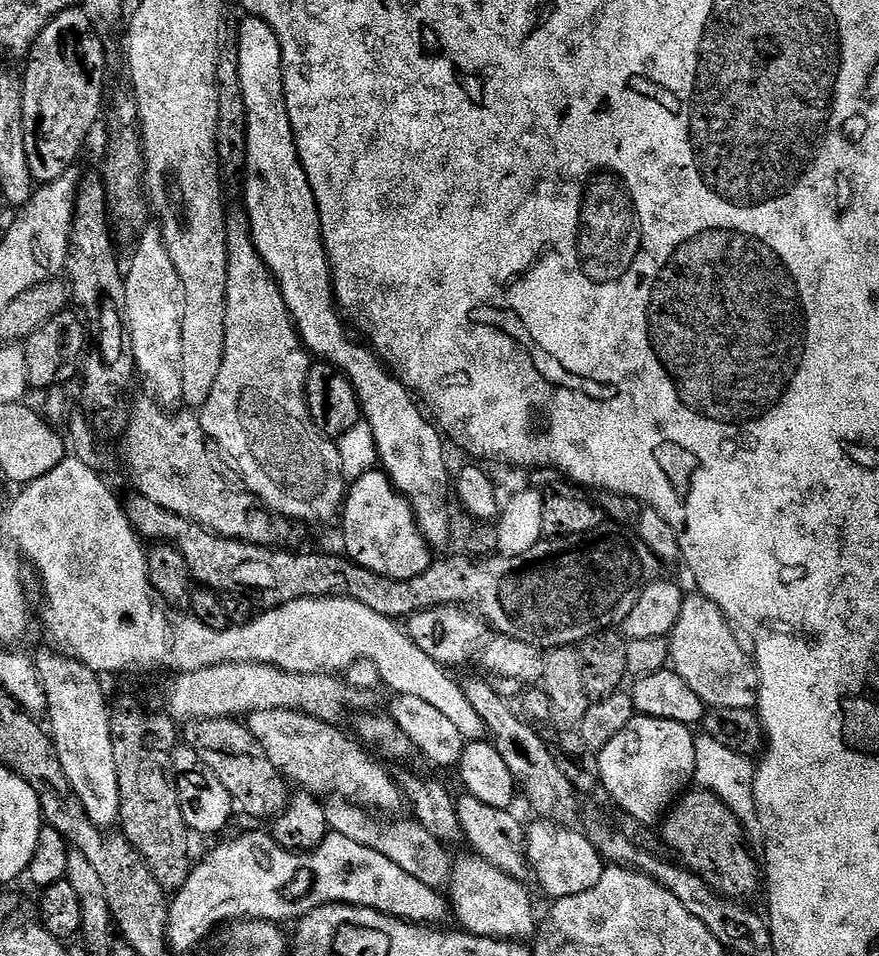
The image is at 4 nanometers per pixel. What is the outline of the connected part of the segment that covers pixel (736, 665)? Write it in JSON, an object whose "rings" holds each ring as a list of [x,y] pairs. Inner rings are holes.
{"rings":[[[689,595],[685,599],[672,635],[666,640],[668,656],[672,659],[671,671],[680,677],[681,683],[700,700],[705,709],[719,710],[724,714],[736,714],[732,712],[740,712],[743,708],[751,709],[756,703],[756,688],[754,687],[753,673],[750,671],[749,657],[741,648],[737,637],[720,610],[704,599],[703,595],[695,595]]]}

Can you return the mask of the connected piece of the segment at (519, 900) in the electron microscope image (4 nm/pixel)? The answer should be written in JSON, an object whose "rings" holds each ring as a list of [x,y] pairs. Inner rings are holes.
{"rings":[[[479,858],[462,860],[449,875],[448,891],[455,918],[467,935],[479,940],[531,939],[538,928],[532,902],[526,891],[516,888],[517,881],[504,872],[493,870]]]}

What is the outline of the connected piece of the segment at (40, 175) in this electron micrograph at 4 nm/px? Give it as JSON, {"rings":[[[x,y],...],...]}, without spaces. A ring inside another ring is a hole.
{"rings":[[[73,6],[56,16],[40,32],[28,51],[28,69],[21,79],[20,146],[26,167],[35,183],[49,184],[73,167],[84,142],[88,138],[102,110],[104,78],[106,76],[106,52],[101,38],[96,34],[91,16]]]}

